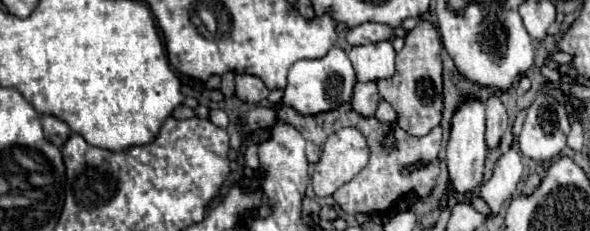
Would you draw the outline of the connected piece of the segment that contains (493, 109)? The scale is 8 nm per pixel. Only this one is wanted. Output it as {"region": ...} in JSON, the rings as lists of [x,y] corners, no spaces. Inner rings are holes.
{"region":[[[491,95],[487,101],[487,147],[489,151],[499,149],[505,131],[509,129],[505,107],[501,105],[501,99],[497,95]]]}

